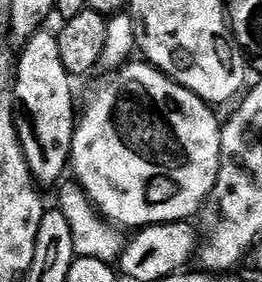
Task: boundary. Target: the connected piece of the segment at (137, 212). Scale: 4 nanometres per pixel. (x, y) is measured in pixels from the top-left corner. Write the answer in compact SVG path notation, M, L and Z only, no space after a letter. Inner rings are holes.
M129 62L121 64L112 72L96 89L92 92L92 97L88 100L88 105L83 105L78 116L72 134L72 155L70 157L70 172L73 172L74 180L83 188L85 195L91 201L92 207L103 217L105 221L116 226L139 230L145 226L155 226L157 224L175 224L177 222L188 222L192 215L199 213L203 209L209 194L216 185L218 170L220 169L220 130L222 127L221 117L216 117L213 109L198 94L186 90L182 85L174 83L169 76L164 75L159 68L152 67L147 62Z

